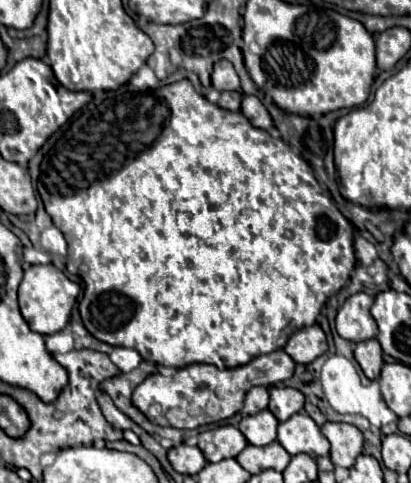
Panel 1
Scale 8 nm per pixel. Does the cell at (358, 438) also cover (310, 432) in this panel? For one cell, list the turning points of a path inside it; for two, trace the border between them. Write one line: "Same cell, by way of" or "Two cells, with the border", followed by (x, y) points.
Two cells, with the border (321, 426), (321, 432), (326, 436), (326, 439), (328, 439), (329, 444), (331, 445), (329, 456)

